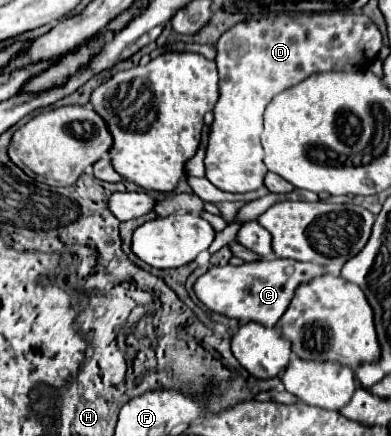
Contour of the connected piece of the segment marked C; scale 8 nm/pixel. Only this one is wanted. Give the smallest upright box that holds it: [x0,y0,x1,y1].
[193,259,323,327]

